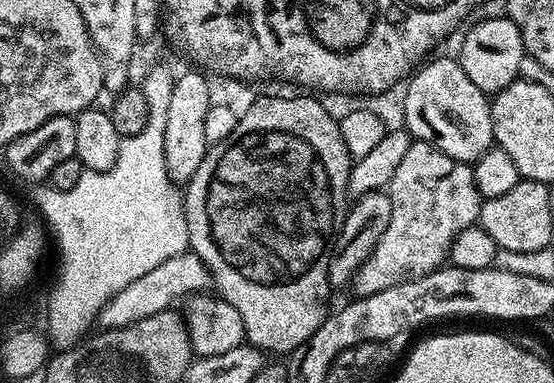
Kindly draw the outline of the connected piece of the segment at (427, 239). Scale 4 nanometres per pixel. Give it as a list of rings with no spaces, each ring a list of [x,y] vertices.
[[[412,141],[389,187],[393,216],[377,248],[355,273],[354,293],[360,298],[393,288],[410,278],[420,278],[448,261],[453,240],[465,228],[479,221],[481,199],[475,183],[475,171],[468,163],[445,156],[433,144]]]

